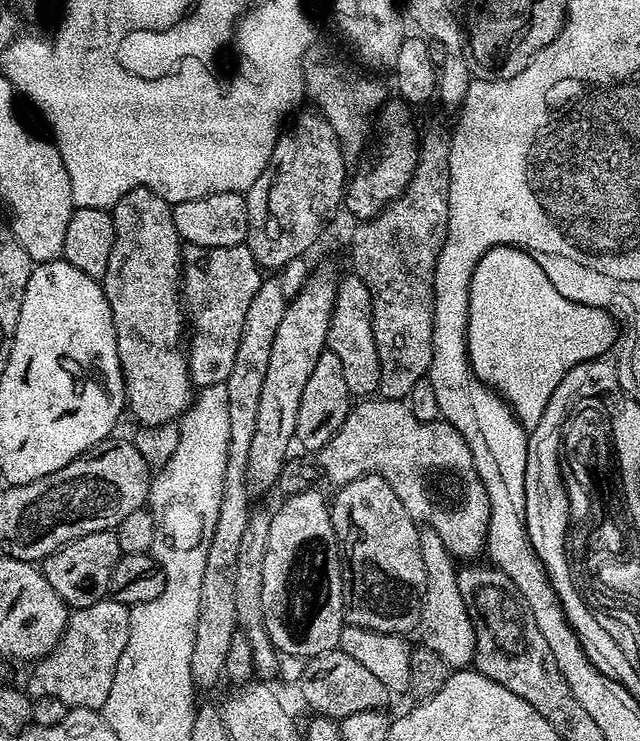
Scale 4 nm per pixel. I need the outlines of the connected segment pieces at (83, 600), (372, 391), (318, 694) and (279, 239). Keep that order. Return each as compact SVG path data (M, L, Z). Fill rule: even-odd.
M115 531L95 532L82 538L74 538L69 544L62 545L57 552L44 557L42 571L46 582L54 586L69 609L94 606L94 602L108 596L110 574L114 574L114 566L121 555Z
M354 274L341 275L336 285L336 301L328 326L327 351L333 352L342 362L342 375L346 378L348 395L352 398L372 398L380 390L380 367L378 366L378 346L374 346L374 326L372 325L372 299L370 290Z
M339 647L317 656L307 657L298 691L301 698L316 711L313 713L337 722L344 716L358 714L362 710L387 709L390 700L390 694L386 686L382 686L380 679L375 674L367 672L360 663L354 662L354 658L340 651Z
M312 112L300 115L289 129L287 127L281 133L275 142L274 151L266 169L244 193L247 210L245 244L253 254L256 264L265 271L281 269L287 263L303 257L306 254L304 252L310 249L312 244L317 243L326 219L343 201L344 189L348 181L343 145L324 116L318 112Z

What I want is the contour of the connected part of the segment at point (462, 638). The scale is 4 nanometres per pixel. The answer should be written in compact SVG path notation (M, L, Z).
M426 527L420 528L420 549L422 550L422 566L426 566L426 586L424 587L424 605L420 607L420 632L419 643L423 647L434 650L442 662L448 664L449 669L464 670L472 664L472 656L476 652L476 639L474 638L474 628L470 622L470 614L466 610L466 602L462 602L462 594L458 590L458 578L456 577L458 568L454 563L454 557L450 550L446 550L446 542L438 538L432 530Z

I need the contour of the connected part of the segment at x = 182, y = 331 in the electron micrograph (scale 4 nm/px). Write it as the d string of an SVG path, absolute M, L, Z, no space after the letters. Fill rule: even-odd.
M135 188L122 194L110 211L116 233L102 287L112 311L118 362L124 373L126 408L140 419L143 427L170 424L179 421L194 399L194 385L188 373L186 312L182 307L182 241L174 226L172 205L149 188Z

